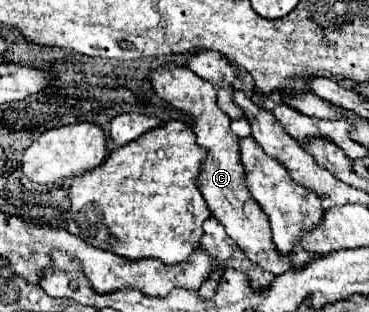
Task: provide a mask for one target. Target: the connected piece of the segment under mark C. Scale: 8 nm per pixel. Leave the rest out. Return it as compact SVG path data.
M173 62L161 64L159 68L151 70L147 80L161 100L191 114L197 144L203 144L205 148L209 148L207 160L203 162L201 174L199 174L199 190L203 198L207 200L211 214L219 218L219 222L225 226L227 234L237 242L237 246L253 262L257 262L261 268L277 276L287 272L289 268L301 268L309 260L313 260L315 254L305 252L299 244L293 248L293 254L289 258L279 256L279 252L275 250L275 244L271 242L269 220L265 212L261 210L261 206L255 202L255 198L251 198L251 192L247 190L247 186L243 186L243 166L239 166L239 138L229 128L231 118L219 110L217 88L211 82L199 78L189 68L173 64Z

